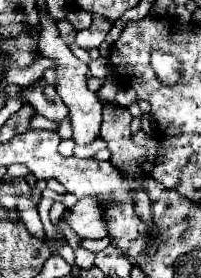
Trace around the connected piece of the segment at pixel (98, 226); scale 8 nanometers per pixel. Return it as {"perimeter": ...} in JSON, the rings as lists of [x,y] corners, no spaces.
{"perimeter":[[[97,196],[81,198],[67,214],[67,222],[79,238],[105,238],[107,236],[105,210],[101,210],[101,202],[97,202]]]}

